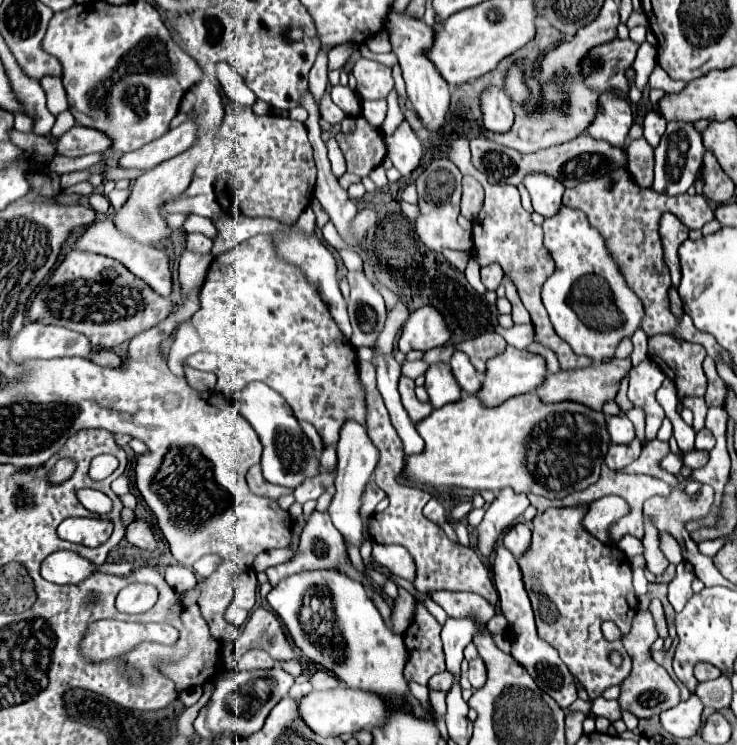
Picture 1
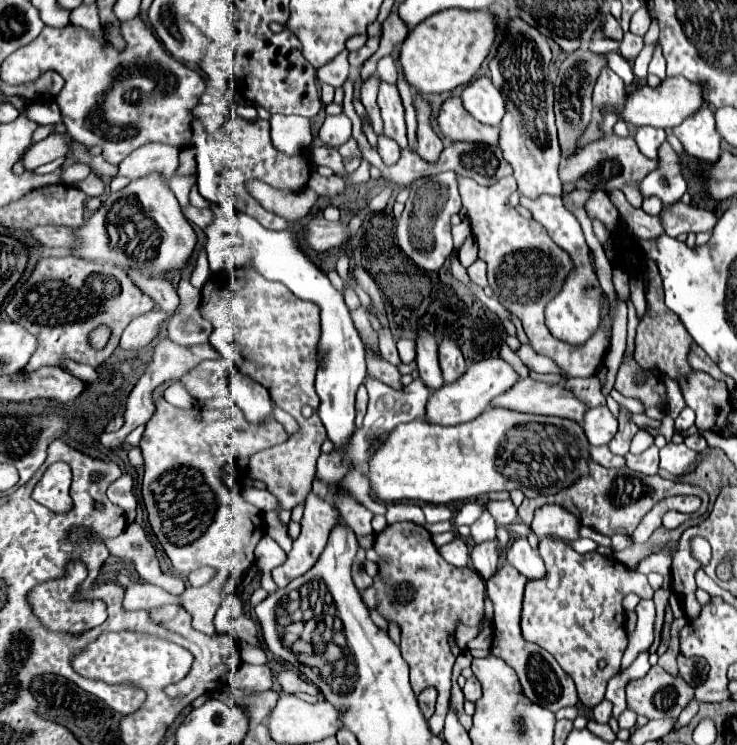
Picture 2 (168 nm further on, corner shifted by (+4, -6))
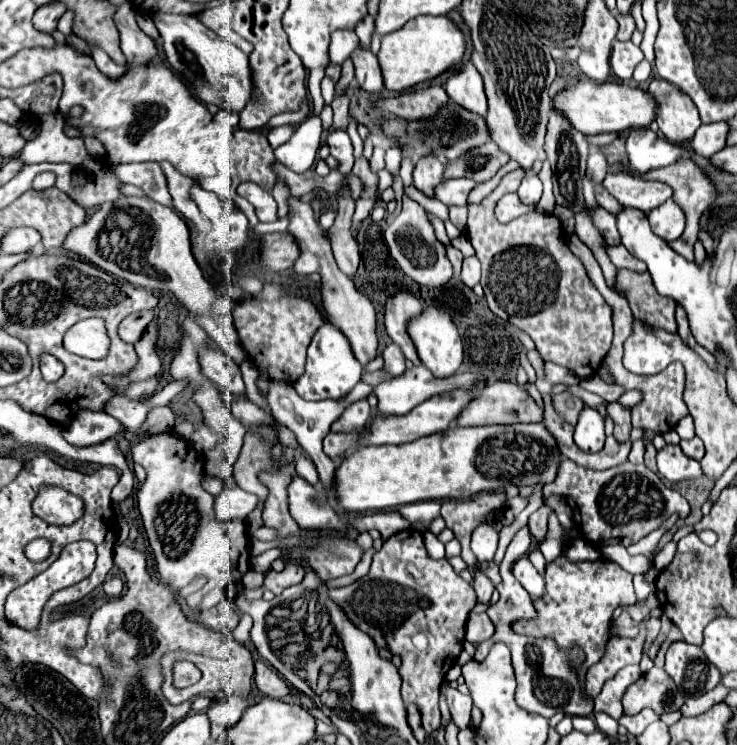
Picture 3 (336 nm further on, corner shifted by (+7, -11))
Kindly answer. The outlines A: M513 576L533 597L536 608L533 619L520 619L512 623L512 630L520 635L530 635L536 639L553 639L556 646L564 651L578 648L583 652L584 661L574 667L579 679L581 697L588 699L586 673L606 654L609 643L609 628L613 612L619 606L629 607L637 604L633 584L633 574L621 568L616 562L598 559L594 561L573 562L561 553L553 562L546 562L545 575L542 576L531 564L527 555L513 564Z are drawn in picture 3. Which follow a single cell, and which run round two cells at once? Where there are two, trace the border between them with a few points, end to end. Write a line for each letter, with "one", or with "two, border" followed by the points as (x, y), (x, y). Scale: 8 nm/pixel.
A: two, border (544, 576), (543, 593), (533, 598)

